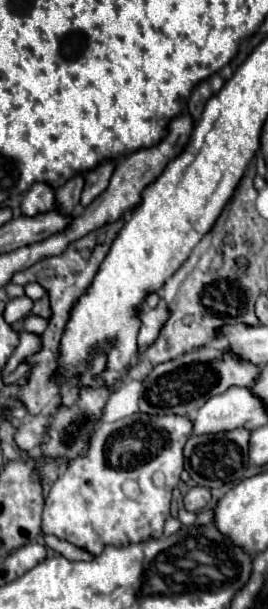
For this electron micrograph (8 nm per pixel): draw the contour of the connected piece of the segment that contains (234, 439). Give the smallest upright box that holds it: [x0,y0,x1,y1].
[185,429,249,487]

